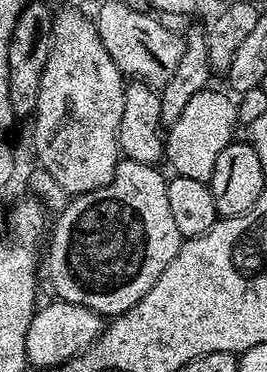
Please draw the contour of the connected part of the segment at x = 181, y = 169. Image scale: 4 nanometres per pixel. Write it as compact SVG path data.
M209 86L186 102L178 122L167 125L164 142L167 163L172 163L171 171L178 176L198 178L198 182L203 184L212 179L218 154L222 154L222 150L233 143L235 136L232 135L238 129L237 101L227 91L215 92L214 88Z

